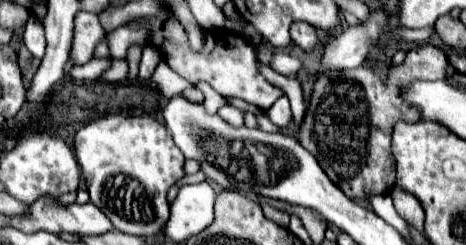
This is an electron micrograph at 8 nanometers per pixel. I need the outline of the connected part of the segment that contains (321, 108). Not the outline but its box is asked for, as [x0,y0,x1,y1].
[294,44,446,200]

